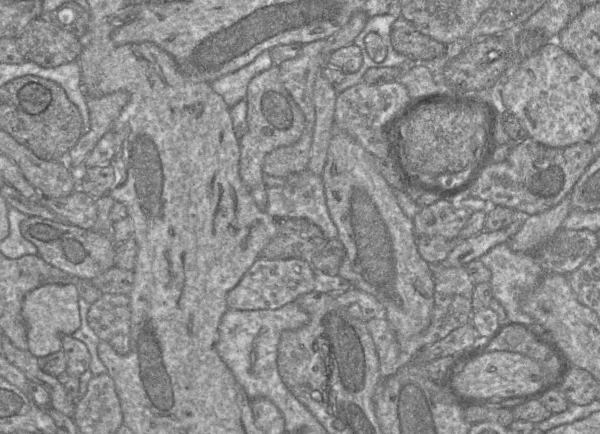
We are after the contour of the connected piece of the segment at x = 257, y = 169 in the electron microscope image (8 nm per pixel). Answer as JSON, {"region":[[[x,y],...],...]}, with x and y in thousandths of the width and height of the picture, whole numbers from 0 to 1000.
{"region":[[[455,150],[427,173],[413,194],[412,217],[412,304],[400,318],[398,401],[405,422],[422,435],[435,424],[443,359],[455,346],[483,336],[503,313],[510,274],[482,212],[465,182],[465,154]]]}

